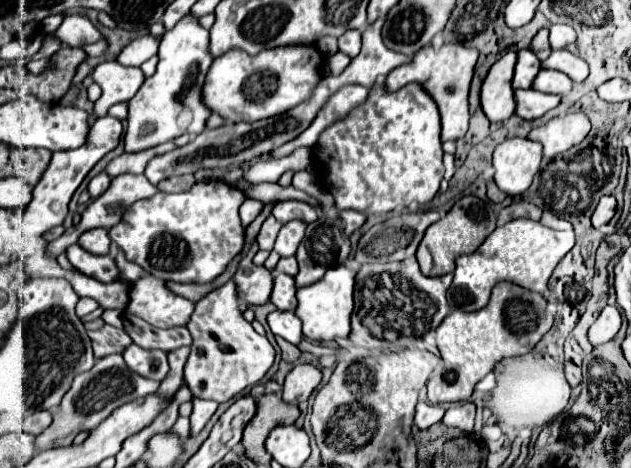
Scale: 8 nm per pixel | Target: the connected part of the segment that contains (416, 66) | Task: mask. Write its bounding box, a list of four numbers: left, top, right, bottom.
[385,43,477,141]

